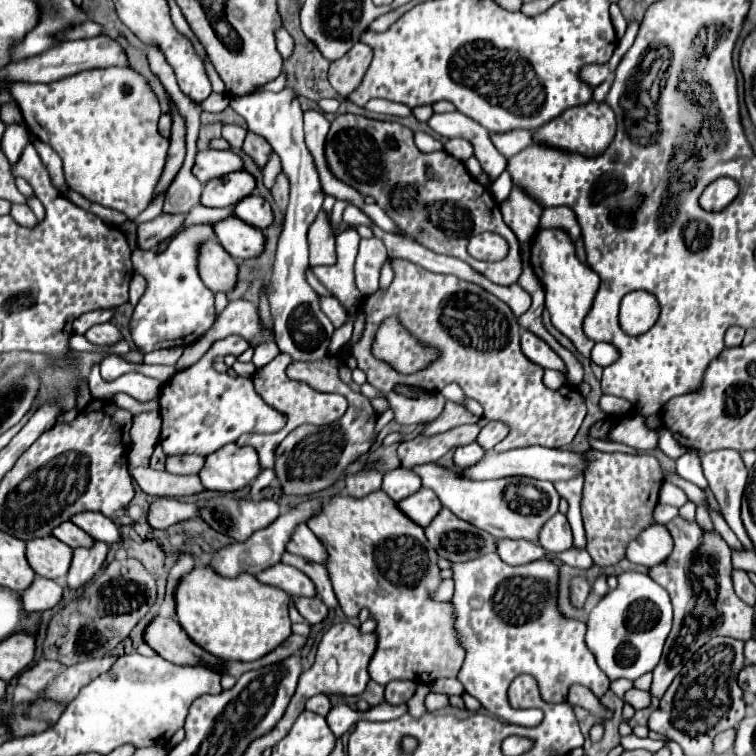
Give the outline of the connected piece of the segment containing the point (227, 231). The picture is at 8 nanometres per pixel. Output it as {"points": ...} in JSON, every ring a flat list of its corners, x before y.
{"points":[[223,218,219,222,211,224,219,244,235,258,235,260,245,260,259,256,265,244,265,238,261,230,245,224,243,220,237,218]]}

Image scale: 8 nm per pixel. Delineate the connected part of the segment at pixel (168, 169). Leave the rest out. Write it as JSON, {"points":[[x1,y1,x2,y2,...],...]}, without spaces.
{"points":[[171,104,169,112,171,112,173,126,171,126,171,138,169,138,167,164,161,174,161,184,157,184,157,192,161,192,161,188,167,190,167,186,175,180,185,160,185,118,179,114,179,108,175,104]]}

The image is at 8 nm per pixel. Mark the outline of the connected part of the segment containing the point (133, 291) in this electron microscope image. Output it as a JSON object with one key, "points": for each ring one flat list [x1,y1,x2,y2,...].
{"points":[[135,274,131,280,131,288,129,288,129,296,131,296,129,302,135,306,139,302,139,298,143,296,143,292,145,292,145,278,141,274]]}

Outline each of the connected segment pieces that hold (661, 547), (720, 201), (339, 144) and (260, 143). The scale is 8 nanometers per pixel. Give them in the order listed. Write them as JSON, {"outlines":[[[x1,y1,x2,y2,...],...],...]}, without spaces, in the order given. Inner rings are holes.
{"outlines":[[[649,526,645,528,645,532,641,532,641,536,637,536,637,540,629,542,625,558,633,564,651,568,655,564,661,564,671,550,673,550,673,540,665,530,665,526]],[[717,178,715,182,711,182,701,198,699,198,699,204,703,210,709,210,709,212,719,212,723,210,725,206,729,206,739,194,739,184,737,180,733,178]],[[343,114,335,118,327,136,325,156,333,174,359,190,363,196,373,196,387,216,397,224,399,232,407,234,407,238,437,254,455,256,467,262,495,284,507,286,519,280,521,256,515,236,507,238,509,252,499,262,477,262,467,252,467,242,473,234,483,230,511,234,511,228,503,222,491,192,473,176,469,176,461,160,453,158,445,150,423,154,415,146,411,130,399,122,379,122,355,114]],[[249,131,244,140,242,150,255,161,260,169,265,168,269,156,273,152,273,148,267,144,265,138,255,136,255,134,251,134]]]}

